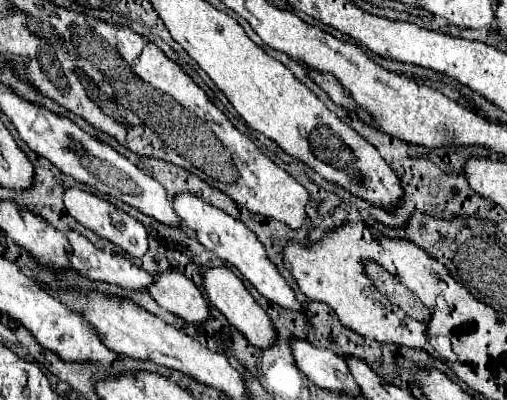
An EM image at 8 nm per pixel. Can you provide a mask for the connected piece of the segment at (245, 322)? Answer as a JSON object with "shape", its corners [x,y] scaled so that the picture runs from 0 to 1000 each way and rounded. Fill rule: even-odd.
{"shape":[[[418,668],[418,673],[398,673],[402,713],[406,713],[406,738],[414,758],[450,798],[450,808],[469,823],[489,858],[497,858],[509,873],[533,873],[544,858],[544,818],[529,783],[501,753],[501,743],[489,733],[481,708],[450,673],[450,668]]]}

